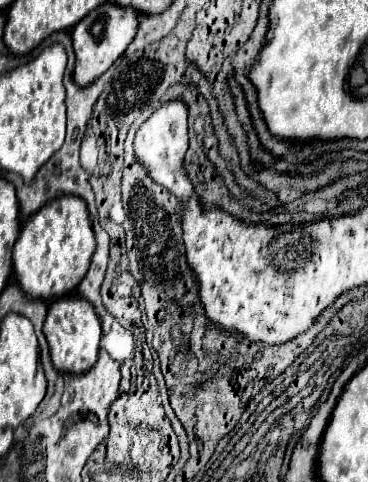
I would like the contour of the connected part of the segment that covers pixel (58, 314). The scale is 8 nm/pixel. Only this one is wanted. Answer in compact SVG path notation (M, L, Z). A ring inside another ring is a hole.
M79 296L55 300L47 312L43 332L47 336L47 342L51 348L51 360L57 370L69 372L69 374L81 374L81 372L87 372L97 362L99 342L103 334L101 318L97 316L95 308L87 300Z

